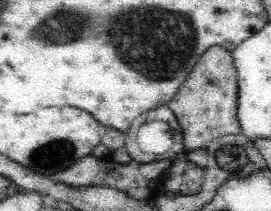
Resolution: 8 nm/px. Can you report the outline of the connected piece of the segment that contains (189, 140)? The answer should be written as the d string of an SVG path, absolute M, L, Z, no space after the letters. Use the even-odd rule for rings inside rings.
M216 44L204 52L194 64L168 107L176 114L184 134L184 151L208 147L211 141L222 136L240 134L238 120L238 78L231 51Z

